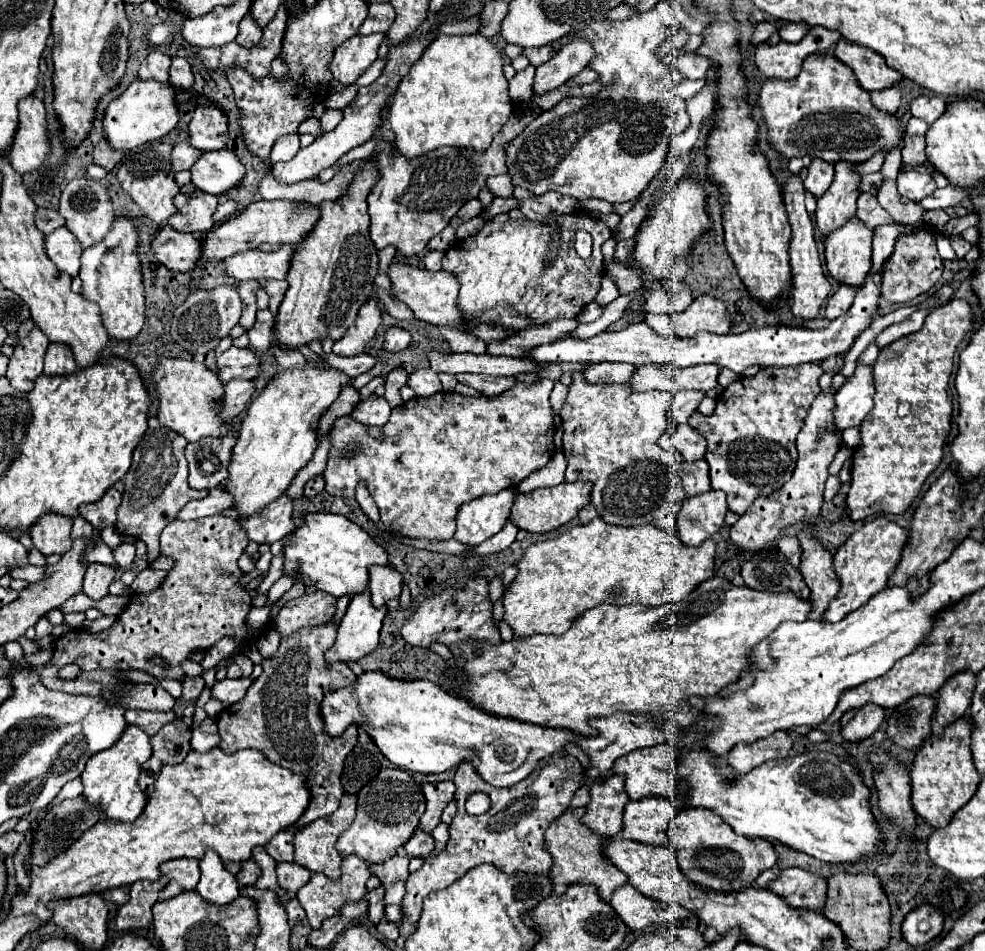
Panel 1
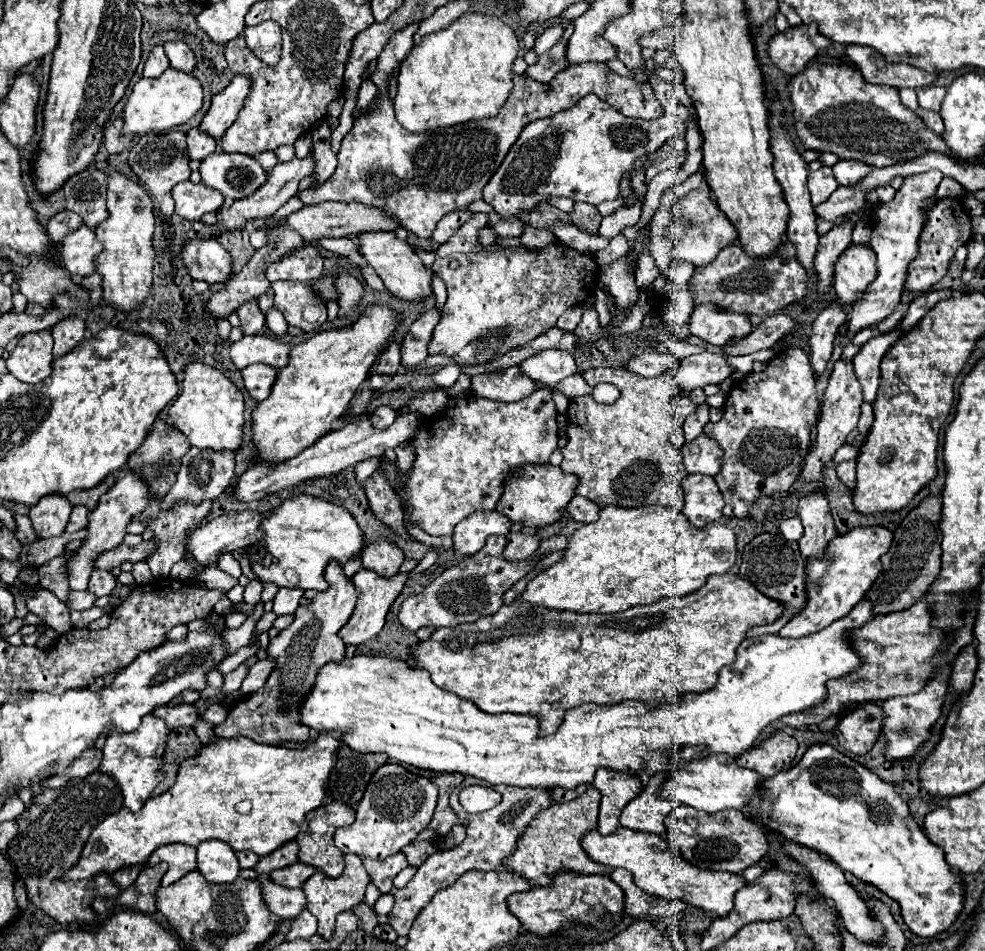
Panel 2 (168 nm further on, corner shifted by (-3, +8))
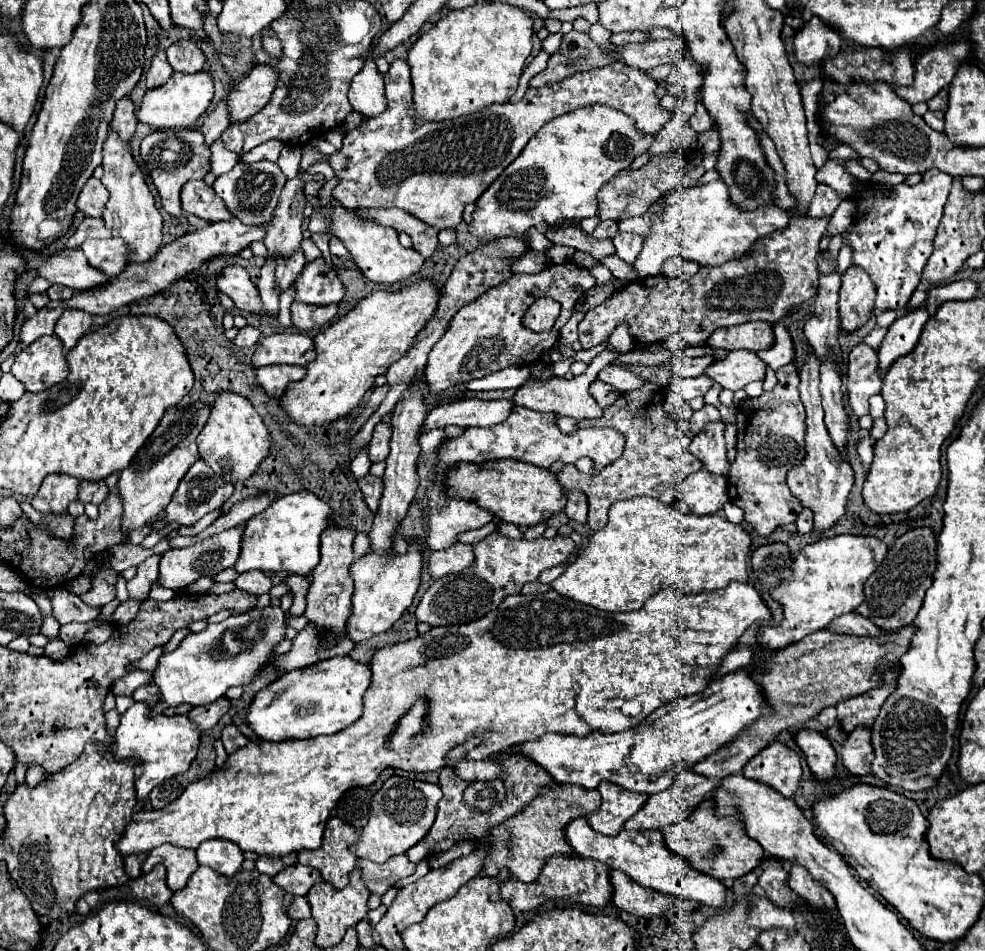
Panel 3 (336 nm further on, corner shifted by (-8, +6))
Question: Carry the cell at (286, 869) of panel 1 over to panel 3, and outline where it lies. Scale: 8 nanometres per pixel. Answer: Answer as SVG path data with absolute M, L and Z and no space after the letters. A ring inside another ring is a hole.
M301 863L285 867L281 873L273 877L273 881L283 887L291 895L307 895L313 883L319 879L319 871L315 867L307 867Z

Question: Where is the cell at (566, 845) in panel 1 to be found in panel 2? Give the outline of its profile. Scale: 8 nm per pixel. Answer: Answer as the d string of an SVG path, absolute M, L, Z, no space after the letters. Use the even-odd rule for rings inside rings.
M588 787L582 796L568 801L568 803L552 803L550 807L542 809L526 827L522 837L516 843L516 851L502 861L508 869L514 869L514 873L522 875L532 885L550 885L556 871L576 871L576 873L602 873L608 875L612 869L606 865L600 867L600 863L592 863L590 857L584 855L584 849L580 845L580 839L586 831L594 829L598 821L600 791L596 787Z

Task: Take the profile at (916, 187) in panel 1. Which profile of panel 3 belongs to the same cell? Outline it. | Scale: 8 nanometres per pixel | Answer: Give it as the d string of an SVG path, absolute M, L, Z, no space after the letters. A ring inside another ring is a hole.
M827 161L823 169L817 171L817 181L833 187L843 199L857 199L857 215L845 241L853 247L853 263L865 269L875 287L877 299L875 309L893 309L903 313L913 291L921 281L923 267L933 251L933 239L943 217L943 205L947 201L953 177L943 171L927 171L917 185L895 185L895 187L875 187L869 185L863 193L853 191L853 175L849 175L841 161Z

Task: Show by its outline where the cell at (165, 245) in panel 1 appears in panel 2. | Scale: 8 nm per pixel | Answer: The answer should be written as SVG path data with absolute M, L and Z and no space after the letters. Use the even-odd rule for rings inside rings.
M214 239L188 241L182 249L182 259L192 279L206 283L224 283L234 273L230 253Z

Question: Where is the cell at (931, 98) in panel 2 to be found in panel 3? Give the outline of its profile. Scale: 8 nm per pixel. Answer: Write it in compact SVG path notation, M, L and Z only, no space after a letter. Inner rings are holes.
M941 89L933 99L927 101L927 105L933 111L945 111L947 109L947 89Z

